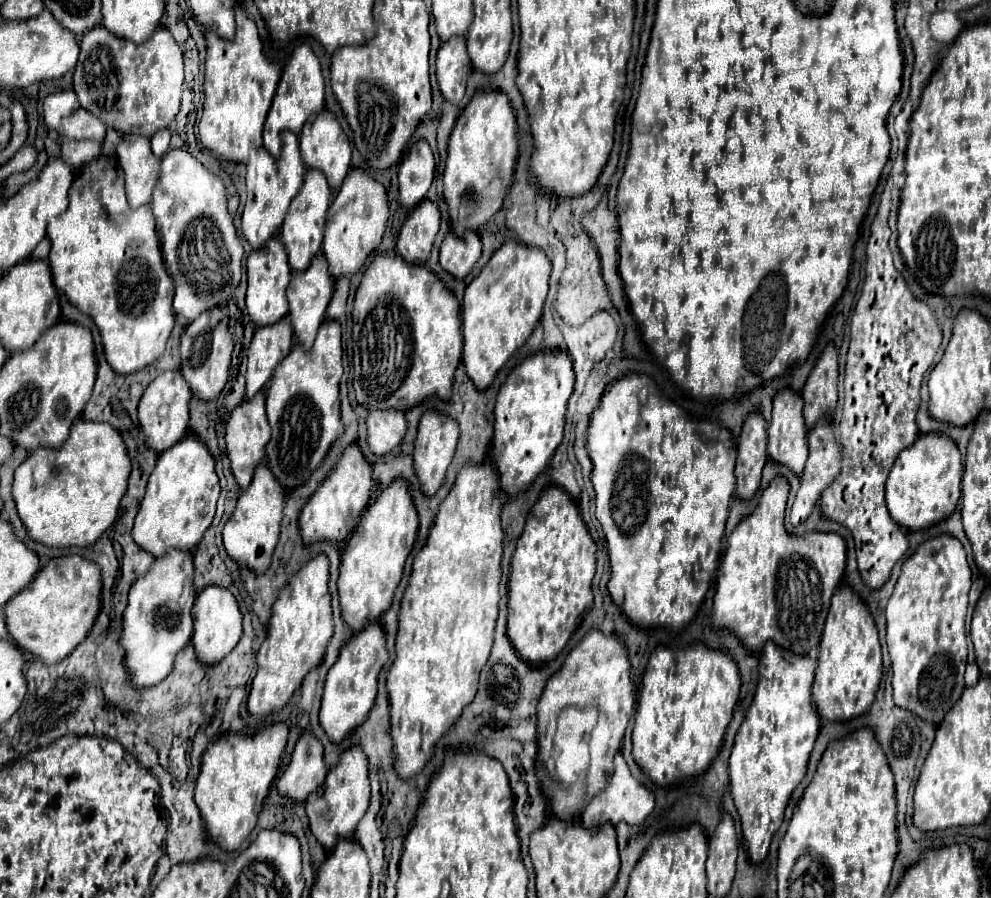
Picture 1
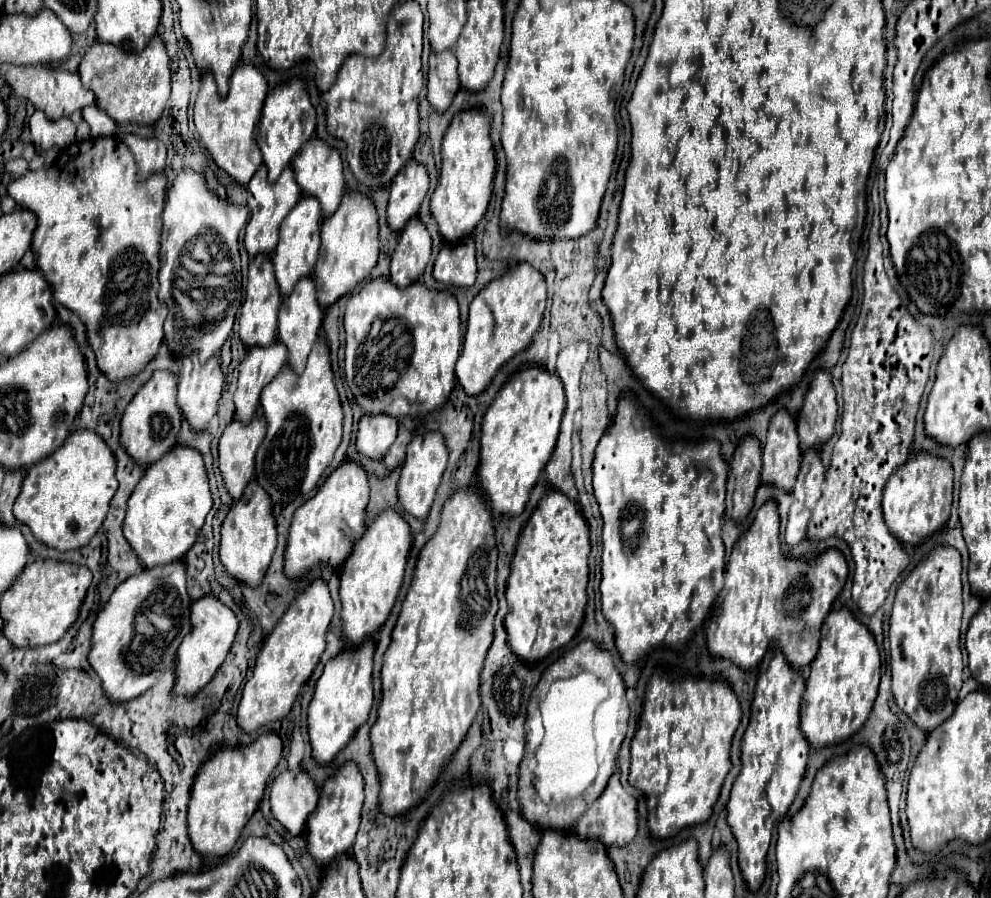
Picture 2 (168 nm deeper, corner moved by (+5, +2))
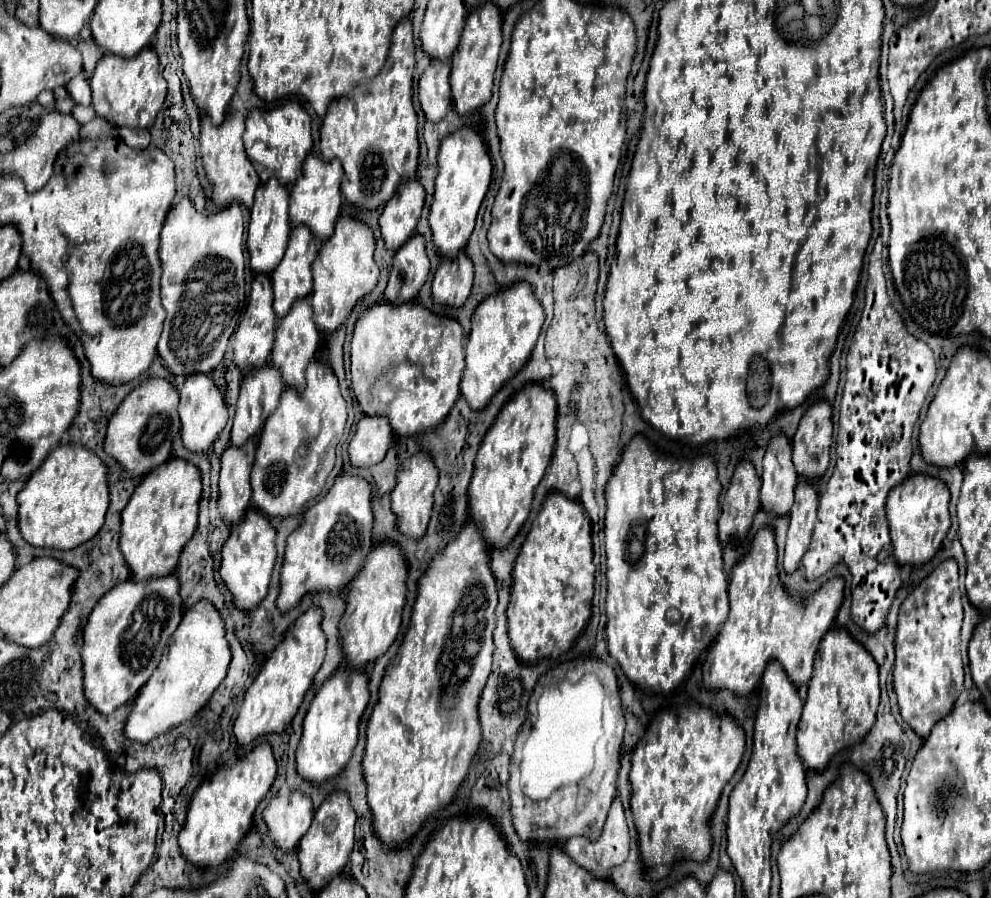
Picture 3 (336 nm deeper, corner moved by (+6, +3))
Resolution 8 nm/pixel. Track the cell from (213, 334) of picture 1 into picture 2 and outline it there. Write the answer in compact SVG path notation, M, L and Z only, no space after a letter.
M197 353L183 359L183 367L179 373L177 405L193 431L205 431L209 427L209 421L217 413L217 403L221 399L221 391L223 391L223 373L219 367L219 359L211 357L207 361L201 361L201 359L197 359Z

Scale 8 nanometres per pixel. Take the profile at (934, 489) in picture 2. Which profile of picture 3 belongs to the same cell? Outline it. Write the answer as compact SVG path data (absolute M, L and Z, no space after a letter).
M910 474L902 484L894 486L886 500L886 520L890 528L894 556L900 564L924 564L940 548L950 528L950 490L944 480L928 474Z

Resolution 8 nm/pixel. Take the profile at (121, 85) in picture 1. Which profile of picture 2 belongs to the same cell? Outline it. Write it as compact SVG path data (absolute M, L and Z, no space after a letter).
M157 35L141 53L127 53L109 43L95 43L83 57L79 75L83 79L83 85L95 93L97 105L115 123L155 125L163 115L163 109L171 95L169 57L165 51L165 43Z

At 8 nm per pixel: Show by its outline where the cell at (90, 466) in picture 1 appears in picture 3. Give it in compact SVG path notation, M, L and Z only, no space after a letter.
M70 442L52 450L42 466L28 478L24 490L18 494L20 532L26 542L40 548L70 550L94 538L108 508L108 468L86 446Z

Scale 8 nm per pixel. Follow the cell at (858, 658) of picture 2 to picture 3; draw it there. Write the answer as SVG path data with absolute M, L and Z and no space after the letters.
M830 628L820 640L814 674L808 682L808 696L796 734L798 752L804 764L808 768L822 770L838 750L860 742L874 724L878 704L880 688L876 660L848 634L846 628Z

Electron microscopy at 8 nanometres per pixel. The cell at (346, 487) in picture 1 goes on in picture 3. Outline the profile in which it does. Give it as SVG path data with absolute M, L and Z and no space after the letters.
M340 474L330 492L304 512L302 524L288 536L280 576L280 612L294 608L306 592L330 590L342 592L346 584L362 570L364 558L372 548L372 488L362 476Z

